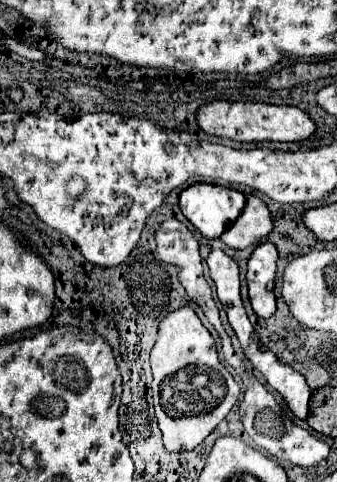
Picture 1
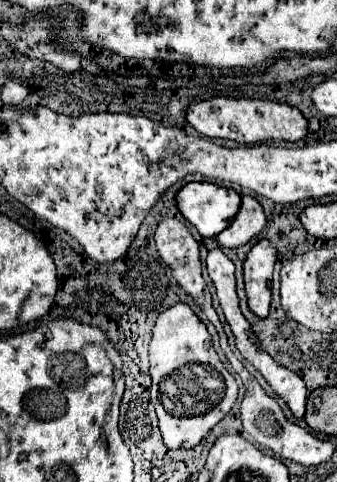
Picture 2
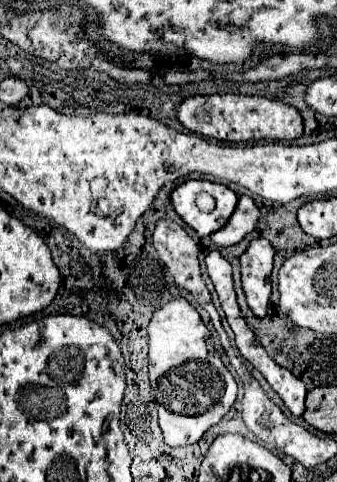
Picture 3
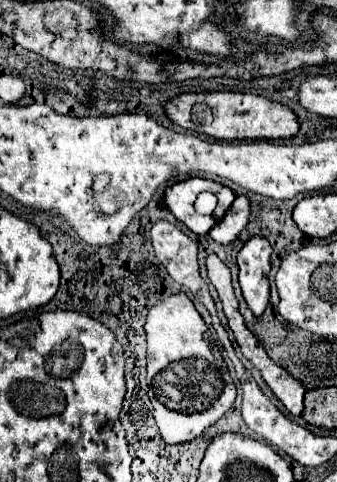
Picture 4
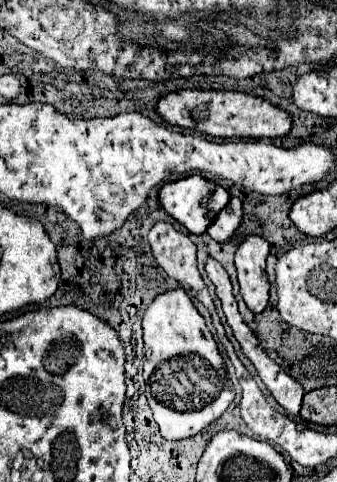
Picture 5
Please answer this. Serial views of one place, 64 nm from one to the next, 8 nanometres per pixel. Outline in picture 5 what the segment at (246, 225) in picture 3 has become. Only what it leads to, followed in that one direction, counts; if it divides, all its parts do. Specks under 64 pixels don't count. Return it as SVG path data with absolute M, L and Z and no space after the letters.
M232 196L228 206L216 214L216 218L212 220L212 224L208 226L208 234L216 240L216 242L228 242L230 236L234 234L234 230L240 226L242 222L242 200Z

